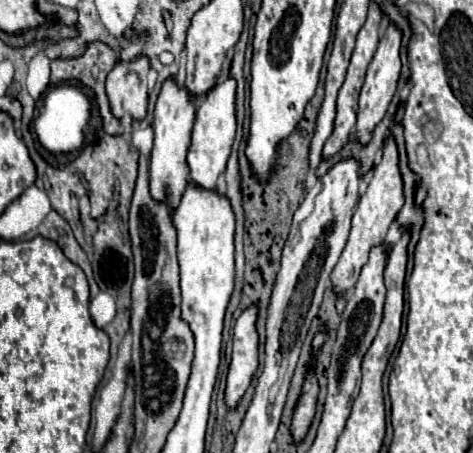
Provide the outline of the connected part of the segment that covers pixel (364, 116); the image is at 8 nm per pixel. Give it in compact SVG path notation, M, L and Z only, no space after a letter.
M388 25L388 29L384 31L384 37L380 39L378 51L374 53L374 59L368 65L366 81L362 85L360 99L358 99L358 123L356 123L356 139L362 145L366 145L372 139L374 127L382 121L382 117L390 105L390 99L396 91L396 83L398 83L400 67L402 67L402 63L400 63L400 37L402 37L400 29L394 25Z

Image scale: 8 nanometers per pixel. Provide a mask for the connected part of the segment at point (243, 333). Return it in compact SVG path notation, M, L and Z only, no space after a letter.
M258 305L248 307L236 321L234 327L234 349L232 363L228 371L226 385L226 403L236 407L236 403L246 393L252 375L258 369L258 333L256 333L256 315Z

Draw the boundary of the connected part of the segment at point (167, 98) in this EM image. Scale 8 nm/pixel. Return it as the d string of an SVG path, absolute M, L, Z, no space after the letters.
M170 77L164 81L162 91L156 101L154 111L154 147L150 155L150 195L158 203L166 203L170 213L174 215L180 197L188 185L188 145L190 145L190 133L194 123L194 99L188 95L186 87L178 89L176 77Z

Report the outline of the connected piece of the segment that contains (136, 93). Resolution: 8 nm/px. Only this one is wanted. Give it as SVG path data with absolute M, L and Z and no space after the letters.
M136 57L130 63L118 61L116 67L108 73L106 93L116 119L128 115L130 119L138 121L146 117L148 71L150 61L146 57Z

